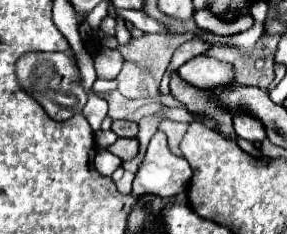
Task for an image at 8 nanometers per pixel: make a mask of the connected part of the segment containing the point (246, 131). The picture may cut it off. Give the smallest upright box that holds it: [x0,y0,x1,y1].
[233,115,265,145]

